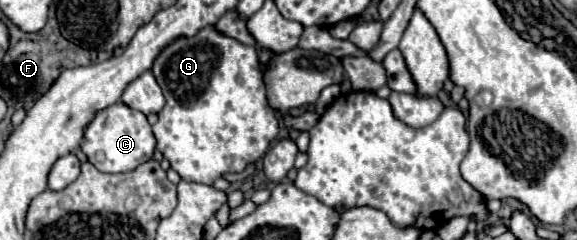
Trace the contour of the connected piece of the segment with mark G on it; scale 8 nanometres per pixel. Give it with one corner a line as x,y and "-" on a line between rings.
205,27
195,37
177,39
155,59
153,73
167,103
159,111
153,135
157,139
157,149
183,179
211,185
223,173
241,173
247,165
261,159
271,141
277,137
277,115
267,105
265,85
257,65
259,57
255,47
241,45
239,41
215,31
215,27

